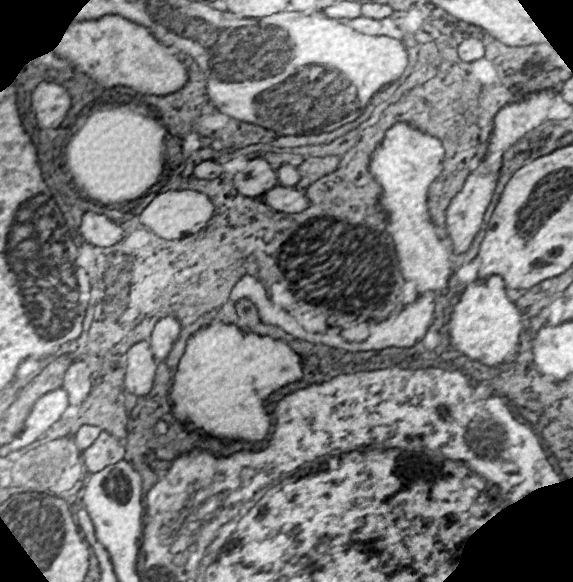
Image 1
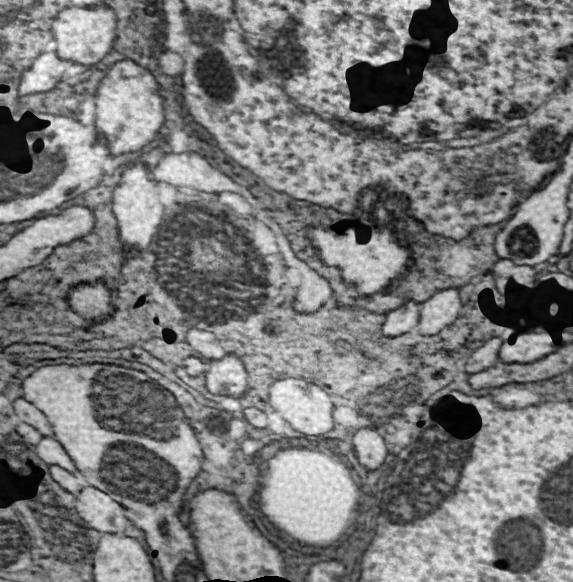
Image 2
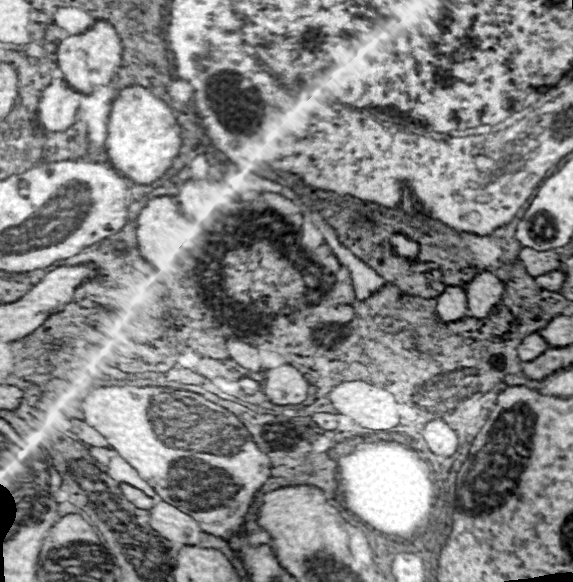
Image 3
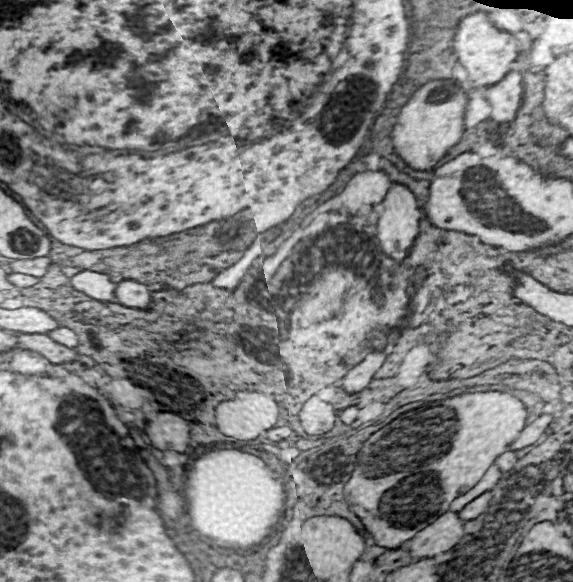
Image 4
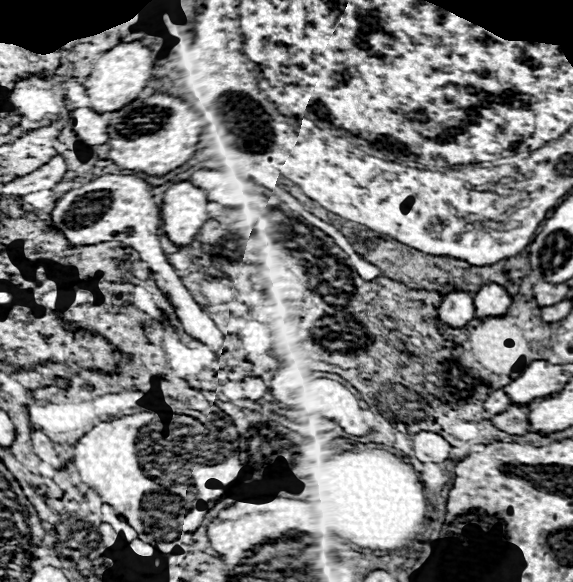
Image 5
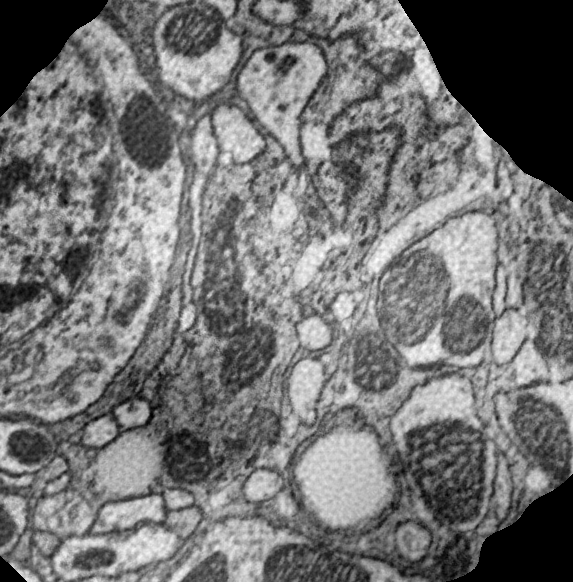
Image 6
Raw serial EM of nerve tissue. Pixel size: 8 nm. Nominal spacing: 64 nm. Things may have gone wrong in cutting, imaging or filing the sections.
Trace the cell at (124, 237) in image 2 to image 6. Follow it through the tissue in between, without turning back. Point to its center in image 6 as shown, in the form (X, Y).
(237, 134)

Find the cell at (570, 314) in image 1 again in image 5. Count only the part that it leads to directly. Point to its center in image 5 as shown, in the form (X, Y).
(91, 127)

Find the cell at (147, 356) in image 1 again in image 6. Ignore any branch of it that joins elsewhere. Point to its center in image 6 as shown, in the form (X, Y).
(101, 432)

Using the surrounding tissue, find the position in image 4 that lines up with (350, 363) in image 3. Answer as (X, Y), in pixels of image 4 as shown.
(253, 374)

